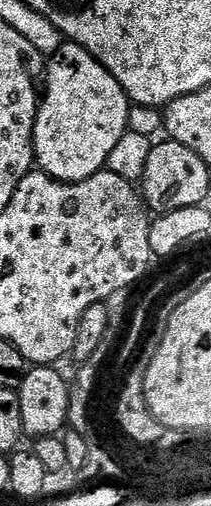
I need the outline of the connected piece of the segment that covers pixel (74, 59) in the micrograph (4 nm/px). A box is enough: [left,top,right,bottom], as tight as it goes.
[33,41,131,183]

